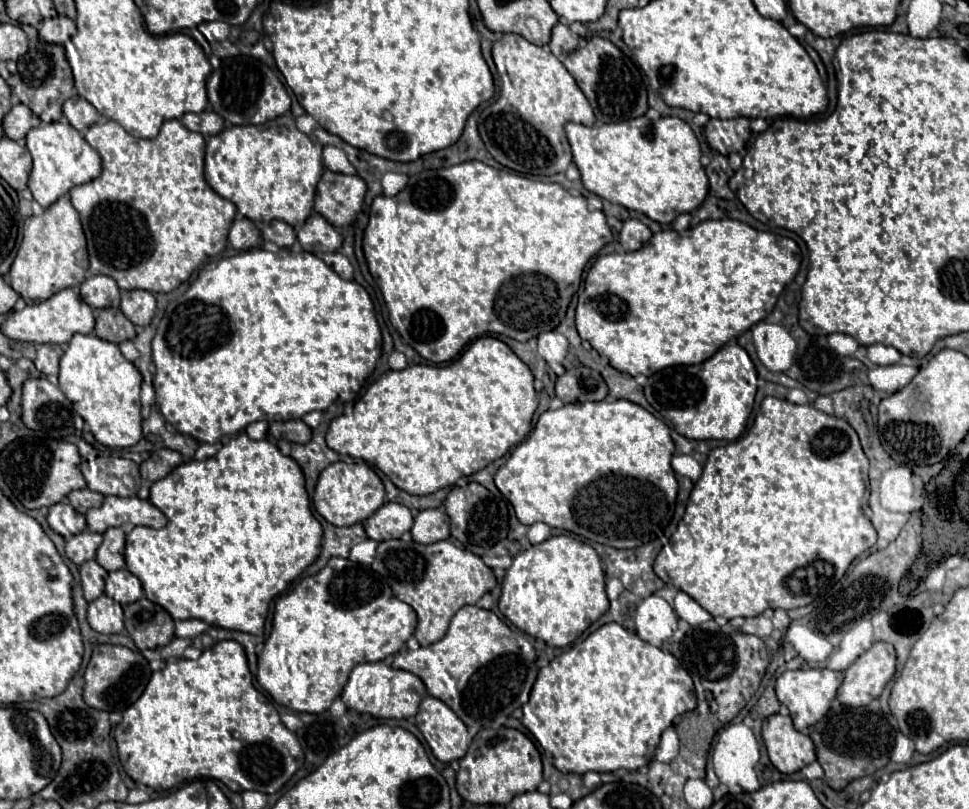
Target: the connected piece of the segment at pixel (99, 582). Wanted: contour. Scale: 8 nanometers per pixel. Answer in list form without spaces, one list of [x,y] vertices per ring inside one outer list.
[[[87,561],[79,567],[79,573],[81,573],[81,587],[85,601],[93,601],[101,597],[105,591],[107,571],[97,561]]]

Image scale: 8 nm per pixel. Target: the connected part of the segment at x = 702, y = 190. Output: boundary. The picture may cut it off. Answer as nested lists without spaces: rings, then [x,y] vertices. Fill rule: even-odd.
[[[637,117],[609,125],[596,125],[596,119],[593,125],[569,121],[563,129],[565,137],[571,143],[573,161],[581,171],[581,181],[585,189],[599,195],[601,199],[639,211],[661,225],[669,225],[677,215],[697,209],[707,197],[709,181],[699,161],[701,159],[699,143],[691,127],[679,117],[661,117],[655,121],[649,121],[647,117]]]

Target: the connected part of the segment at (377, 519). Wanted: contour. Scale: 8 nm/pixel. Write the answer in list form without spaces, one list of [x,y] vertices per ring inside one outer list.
[[[385,503],[363,523],[365,533],[373,541],[399,539],[405,531],[413,527],[411,511],[399,503]]]

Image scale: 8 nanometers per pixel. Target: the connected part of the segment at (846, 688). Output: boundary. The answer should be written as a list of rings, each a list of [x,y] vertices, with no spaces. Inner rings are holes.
[[[873,643],[845,671],[837,701],[849,707],[863,707],[879,697],[895,673],[895,649],[891,643]]]

